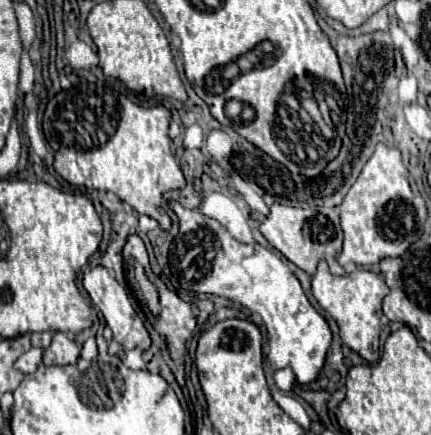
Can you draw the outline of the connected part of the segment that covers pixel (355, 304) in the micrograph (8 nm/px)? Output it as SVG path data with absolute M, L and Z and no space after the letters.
M326 261L318 263L318 271L312 277L312 295L318 305L338 323L340 339L368 363L376 363L380 357L380 319L382 319L382 299L388 295L388 285L384 279L372 271L356 269L354 273L336 277L328 271Z

